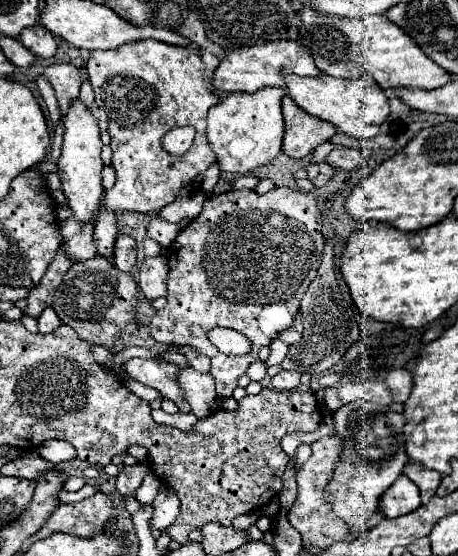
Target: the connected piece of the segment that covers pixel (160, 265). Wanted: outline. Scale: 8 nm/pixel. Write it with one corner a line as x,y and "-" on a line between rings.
145,257
139,269
139,289
145,303
153,303
159,297
167,295
167,259
163,257

